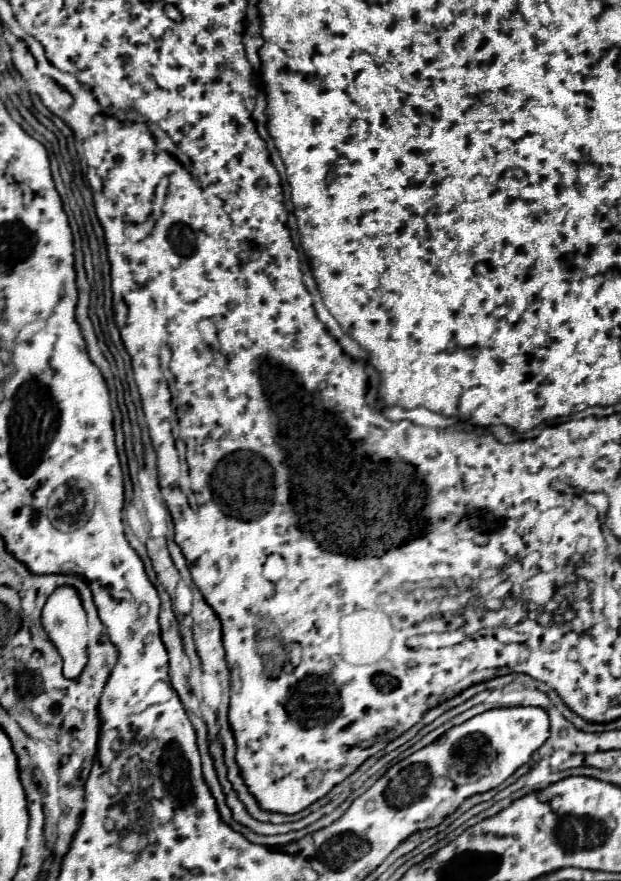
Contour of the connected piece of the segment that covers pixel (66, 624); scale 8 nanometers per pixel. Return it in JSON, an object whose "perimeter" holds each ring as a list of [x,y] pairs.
{"perimeter":[[[59,587],[55,589],[55,593],[47,599],[45,607],[43,607],[43,627],[49,635],[49,639],[53,641],[53,645],[59,649],[59,655],[63,657],[63,675],[67,679],[79,679],[79,675],[83,673],[85,665],[87,665],[87,619],[85,619],[85,611],[83,605],[79,601],[79,595],[73,587]]]}

